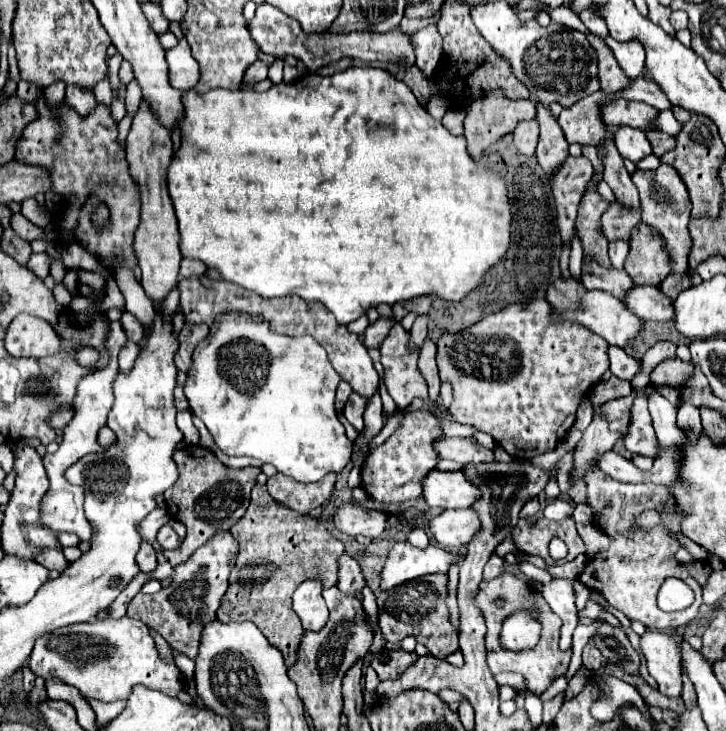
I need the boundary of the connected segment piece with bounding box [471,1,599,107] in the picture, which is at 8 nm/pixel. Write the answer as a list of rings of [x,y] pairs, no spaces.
[[[505,1],[471,7],[471,19],[481,37],[513,65],[515,77],[523,81],[531,89],[531,95],[543,105],[559,101],[563,107],[571,107],[583,95],[591,95],[599,89],[597,57],[583,33],[563,25],[541,27],[537,21],[521,23],[513,7]]]

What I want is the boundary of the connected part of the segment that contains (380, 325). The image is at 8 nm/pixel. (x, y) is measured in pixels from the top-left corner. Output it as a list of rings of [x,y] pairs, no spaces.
[[[379,317],[375,323],[371,323],[365,329],[364,345],[366,347],[379,347],[393,325],[395,325],[393,317]]]

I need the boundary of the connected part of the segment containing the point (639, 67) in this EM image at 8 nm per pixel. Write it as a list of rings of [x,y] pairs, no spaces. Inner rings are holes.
[[[605,37],[605,41],[613,49],[615,59],[619,61],[620,67],[629,79],[635,80],[643,73],[643,69],[645,69],[645,49],[641,47],[641,43],[637,43],[635,39],[631,39],[629,43],[621,43],[621,41],[615,41],[611,37]]]

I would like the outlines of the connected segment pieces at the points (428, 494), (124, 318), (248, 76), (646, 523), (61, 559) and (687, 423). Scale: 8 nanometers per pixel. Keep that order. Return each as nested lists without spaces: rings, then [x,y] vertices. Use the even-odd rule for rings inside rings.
[[[429,471],[423,483],[423,499],[429,507],[457,509],[471,507],[471,503],[479,497],[479,489],[471,485],[461,471]]]
[[[123,313],[121,315],[121,325],[125,327],[125,333],[127,333],[127,337],[129,337],[129,341],[141,341],[141,337],[143,337],[143,327],[141,327],[141,323],[131,315],[131,313]]]
[[[255,61],[255,63],[251,63],[249,67],[247,67],[247,71],[245,71],[245,77],[243,77],[243,83],[245,85],[249,85],[249,83],[257,83],[257,81],[263,81],[263,79],[267,79],[267,65],[263,63],[263,61]]]
[[[643,511],[643,515],[637,517],[637,525],[645,527],[645,529],[651,529],[651,527],[659,525],[659,521],[661,521],[661,515],[657,511]]]
[[[49,549],[49,551],[41,553],[35,561],[41,563],[43,567],[47,567],[47,569],[55,569],[55,571],[59,571],[59,573],[63,573],[65,567],[69,567],[69,561],[65,559],[63,551],[55,551],[55,549]]]
[[[681,403],[679,411],[677,411],[677,425],[683,429],[693,429],[693,431],[701,431],[701,415],[699,409],[689,405],[689,403]]]

